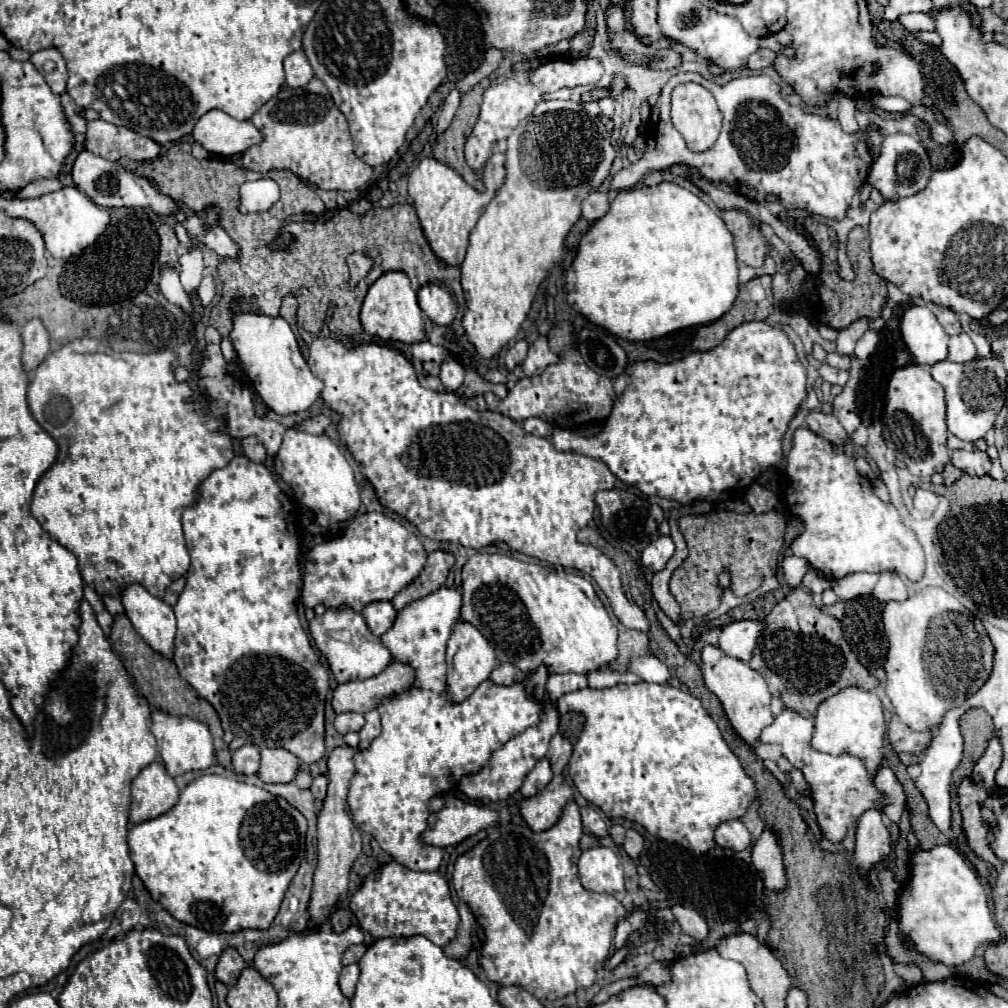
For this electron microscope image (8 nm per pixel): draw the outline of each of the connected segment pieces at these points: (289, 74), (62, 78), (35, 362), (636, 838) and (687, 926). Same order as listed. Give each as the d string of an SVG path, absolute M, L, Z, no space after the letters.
M294 51L284 59L284 73L286 73L286 87L290 89L308 85L308 81L314 77L304 51Z
M42 49L32 53L30 63L44 75L46 83L52 87L52 91L56 95L64 93L66 89L66 81L68 81L68 71L66 71L66 63L64 57L60 55L58 49Z
M30 319L22 327L22 341L24 341L24 353L22 353L24 369L34 371L50 351L48 329L40 319Z
M628 829L628 833L626 833L626 841L624 841L624 851L632 857L632 859L636 859L638 855L640 855L640 851L642 851L642 845L644 845L644 839L642 839L642 835L636 831L636 829Z
M674 905L672 913L674 913L682 933L686 933L688 937L694 937L694 939L702 941L708 935L706 921L694 909L688 909L688 907L682 907L682 905Z

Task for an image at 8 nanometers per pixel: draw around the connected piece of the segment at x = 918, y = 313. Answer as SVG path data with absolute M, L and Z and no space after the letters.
M908 307L902 316L900 333L914 363L934 365L948 357L948 335L928 307Z

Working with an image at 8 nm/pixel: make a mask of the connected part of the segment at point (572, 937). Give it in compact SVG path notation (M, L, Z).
M568 803L560 821L548 831L534 833L526 825L512 823L498 825L484 841L458 857L454 865L454 889L484 927L486 943L482 947L480 965L492 983L522 987L540 1001L560 999L576 993L576 989L594 985L596 963L610 957L616 923L626 917L626 909L614 895L594 893L582 887L576 869L580 855L578 837L582 836L578 805Z

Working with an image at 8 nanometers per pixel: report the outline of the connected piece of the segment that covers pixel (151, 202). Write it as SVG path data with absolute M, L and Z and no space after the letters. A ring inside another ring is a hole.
M82 151L78 155L78 159L72 167L72 179L74 179L76 187L82 193L86 193L98 207L108 207L108 209L110 207L150 207L158 215L168 215L168 213L176 211L176 207L178 207L170 197L156 193L146 177L132 173L130 169L122 167L120 163L112 163L108 159L92 155L90 151Z

